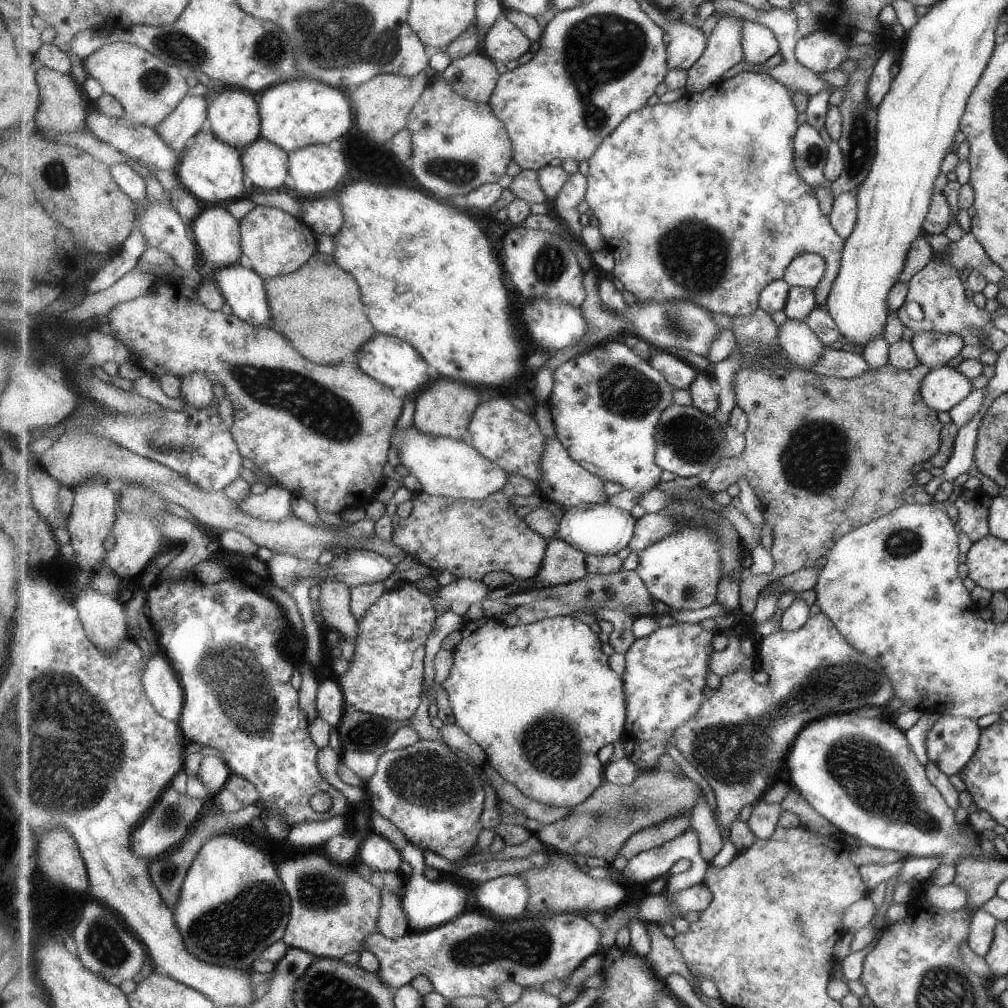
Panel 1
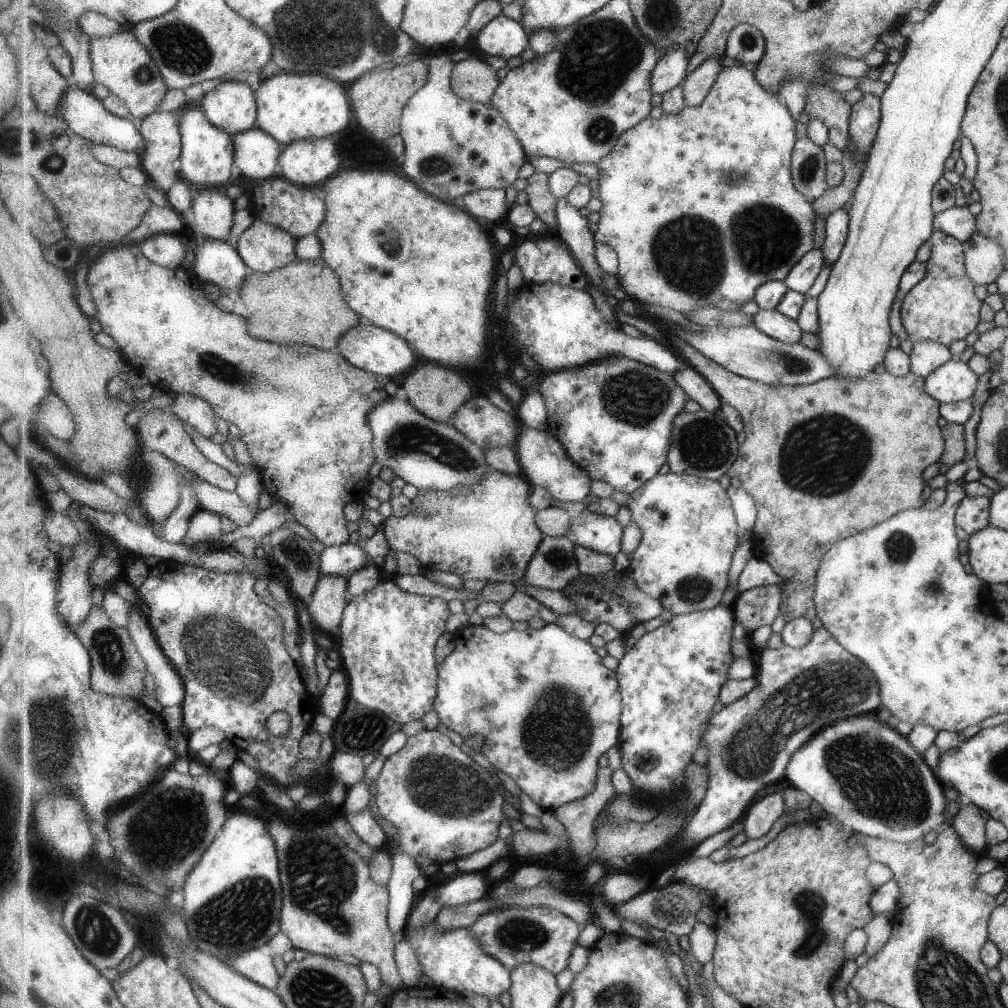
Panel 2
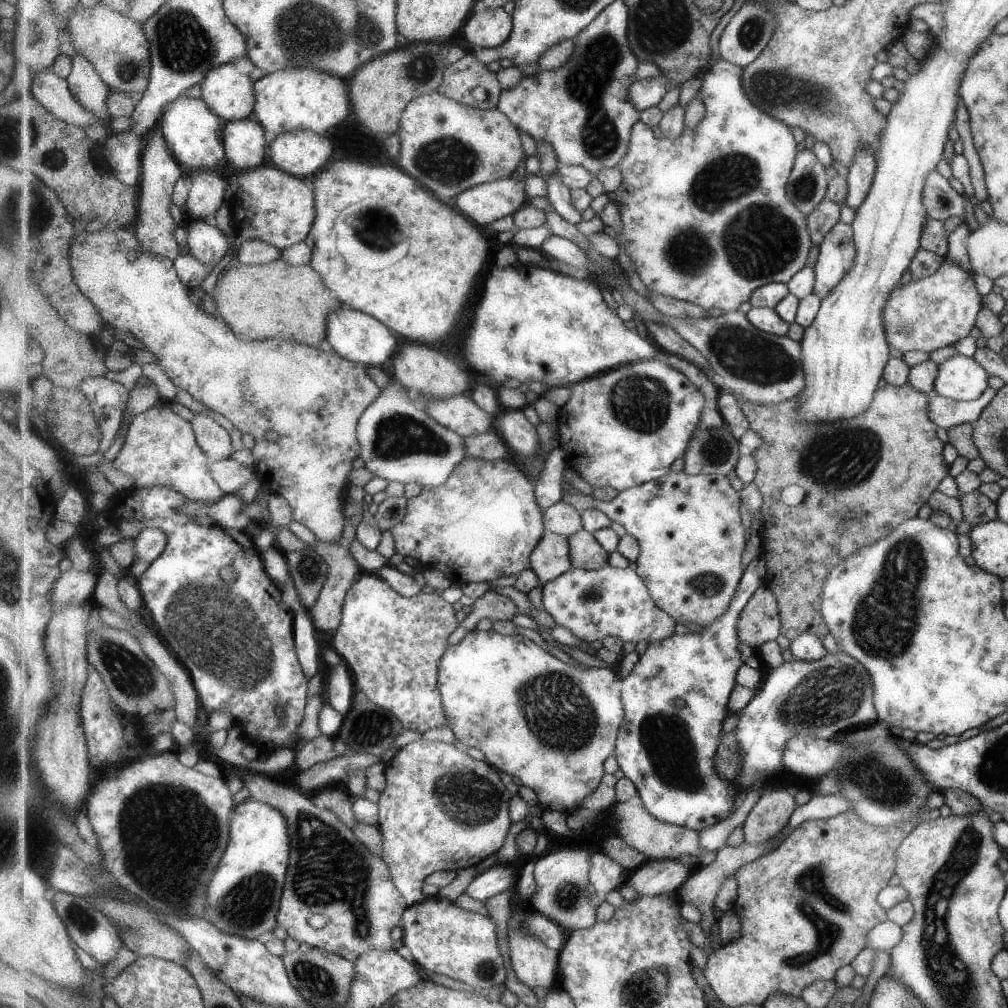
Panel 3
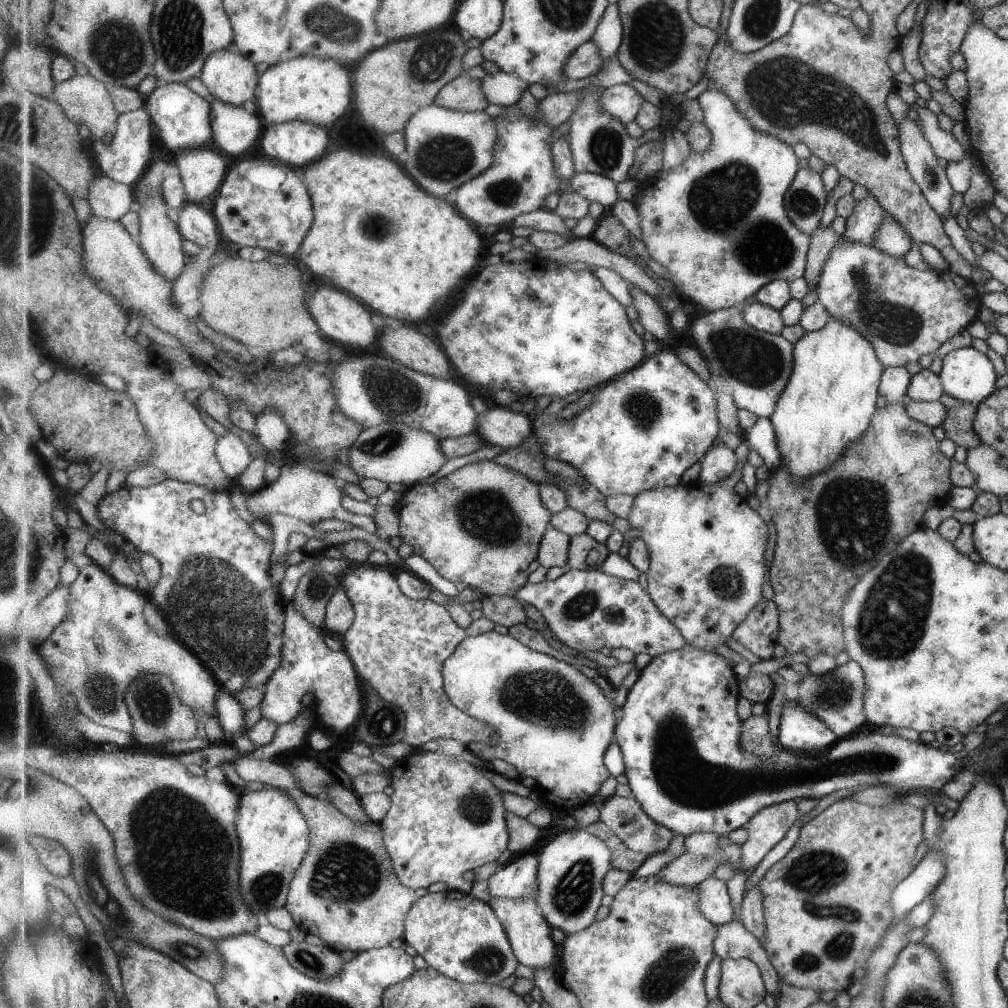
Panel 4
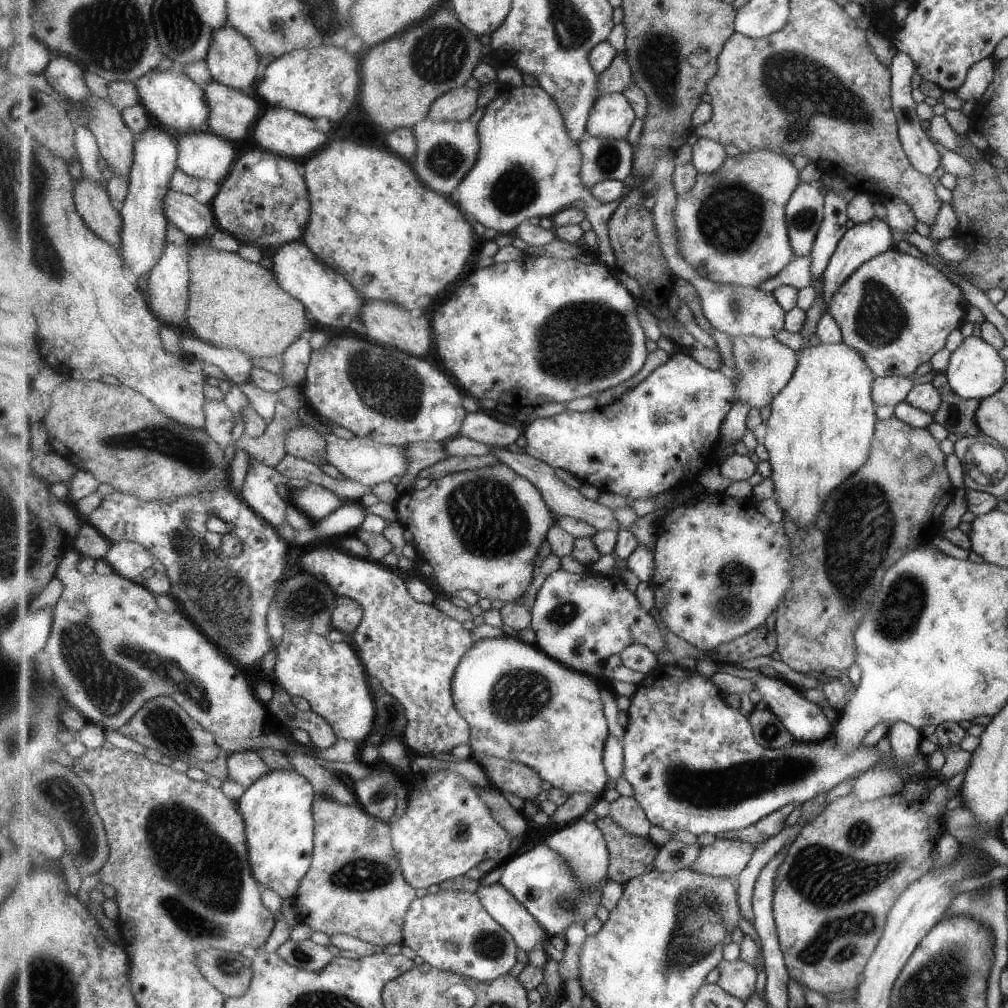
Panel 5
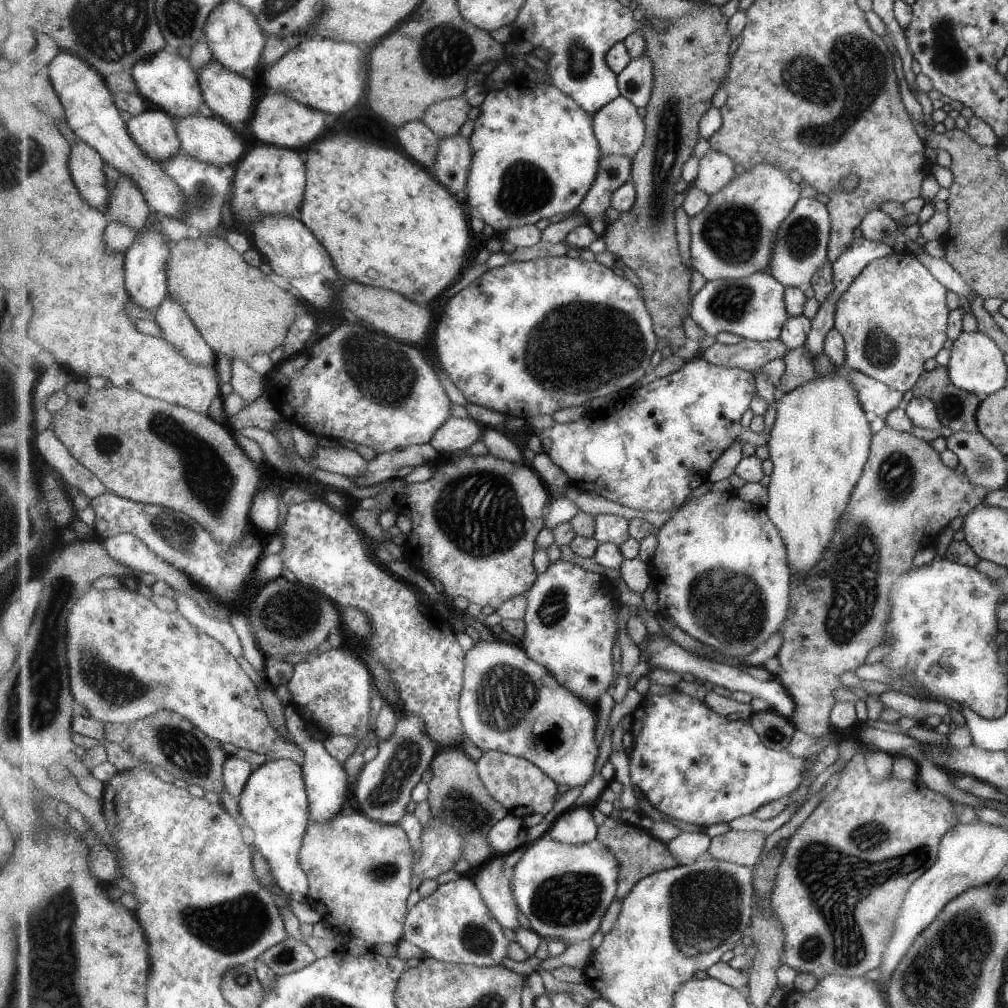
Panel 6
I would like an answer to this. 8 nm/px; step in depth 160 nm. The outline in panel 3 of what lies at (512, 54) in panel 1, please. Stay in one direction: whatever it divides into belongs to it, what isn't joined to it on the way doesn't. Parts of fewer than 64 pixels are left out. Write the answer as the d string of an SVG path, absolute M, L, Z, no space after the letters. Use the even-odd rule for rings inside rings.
M487 8L473 11L464 28L464 36L470 45L497 48L511 38L514 23L512 14L505 8Z

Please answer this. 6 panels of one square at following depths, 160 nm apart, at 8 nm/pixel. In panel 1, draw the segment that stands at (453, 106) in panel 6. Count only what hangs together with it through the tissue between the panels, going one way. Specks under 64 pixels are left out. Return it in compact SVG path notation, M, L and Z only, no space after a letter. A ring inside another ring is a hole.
M484 52L469 54L452 63L441 74L457 94L479 104L490 103L501 76Z

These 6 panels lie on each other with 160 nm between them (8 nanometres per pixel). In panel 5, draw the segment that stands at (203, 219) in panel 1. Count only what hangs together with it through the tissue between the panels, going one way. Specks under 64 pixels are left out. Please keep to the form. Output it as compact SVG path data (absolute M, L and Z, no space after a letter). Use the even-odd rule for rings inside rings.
M207 129L177 137L178 168L192 177L215 180L219 185L237 160L235 144Z

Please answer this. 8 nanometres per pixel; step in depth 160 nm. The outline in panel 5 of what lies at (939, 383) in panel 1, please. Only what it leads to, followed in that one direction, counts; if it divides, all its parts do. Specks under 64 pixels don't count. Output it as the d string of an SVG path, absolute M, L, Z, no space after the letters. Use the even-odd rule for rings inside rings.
M980 336L964 337L961 343L950 352L947 368L944 370L950 389L964 399L976 401L990 397L996 390L1002 388L1004 382L1004 361L990 344Z

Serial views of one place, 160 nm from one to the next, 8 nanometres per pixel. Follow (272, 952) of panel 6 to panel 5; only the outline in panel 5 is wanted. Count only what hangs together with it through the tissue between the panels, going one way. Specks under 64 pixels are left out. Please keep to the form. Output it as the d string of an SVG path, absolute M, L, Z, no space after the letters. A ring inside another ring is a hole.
M311 939L304 941L285 941L276 950L281 958L284 958L291 966L309 972L318 971L326 967L334 960L331 950L326 946L316 944Z

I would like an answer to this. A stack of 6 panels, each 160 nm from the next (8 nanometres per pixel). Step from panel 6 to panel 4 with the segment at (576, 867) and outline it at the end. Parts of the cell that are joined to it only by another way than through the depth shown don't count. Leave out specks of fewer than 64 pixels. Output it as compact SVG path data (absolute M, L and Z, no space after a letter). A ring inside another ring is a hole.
M540 851L515 856L489 878L487 892L493 898L537 898L539 896Z

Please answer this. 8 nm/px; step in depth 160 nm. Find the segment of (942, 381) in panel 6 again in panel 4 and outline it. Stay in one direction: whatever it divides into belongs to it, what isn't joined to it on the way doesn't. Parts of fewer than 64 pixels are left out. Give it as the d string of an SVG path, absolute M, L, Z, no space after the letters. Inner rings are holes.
M945 394L939 400L947 408L947 416L943 418L943 424L940 426L946 438L965 450L977 448L980 440L973 428L974 414L977 412L976 406L967 404L967 402L957 402Z

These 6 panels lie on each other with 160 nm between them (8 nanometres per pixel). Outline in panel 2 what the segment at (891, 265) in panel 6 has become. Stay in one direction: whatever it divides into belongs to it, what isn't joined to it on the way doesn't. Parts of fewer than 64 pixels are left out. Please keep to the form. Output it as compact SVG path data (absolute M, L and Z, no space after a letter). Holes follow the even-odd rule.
M837 208L835 212L829 214L825 219L825 236L821 249L823 259L827 264L833 265L842 247L846 245L846 235L849 233L850 214L842 208ZM934 230L928 239L932 252L925 262L925 276L911 288L901 304L900 320L908 340L931 340L949 345L965 337L979 324L981 302L973 294L973 284L966 268L963 268L961 242L941 230Z

